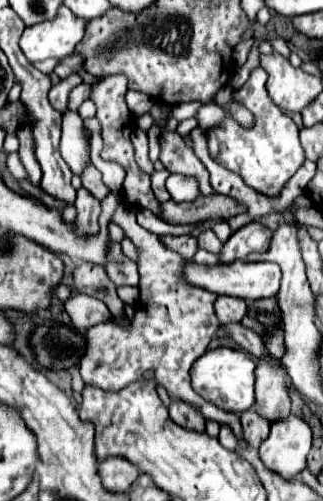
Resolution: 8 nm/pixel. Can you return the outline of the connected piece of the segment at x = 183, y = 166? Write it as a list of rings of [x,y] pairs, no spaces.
[[[161,132],[161,156],[163,166],[173,174],[189,174],[199,180],[201,194],[213,194],[209,184],[209,172],[203,162],[193,154],[185,140],[177,132]]]

